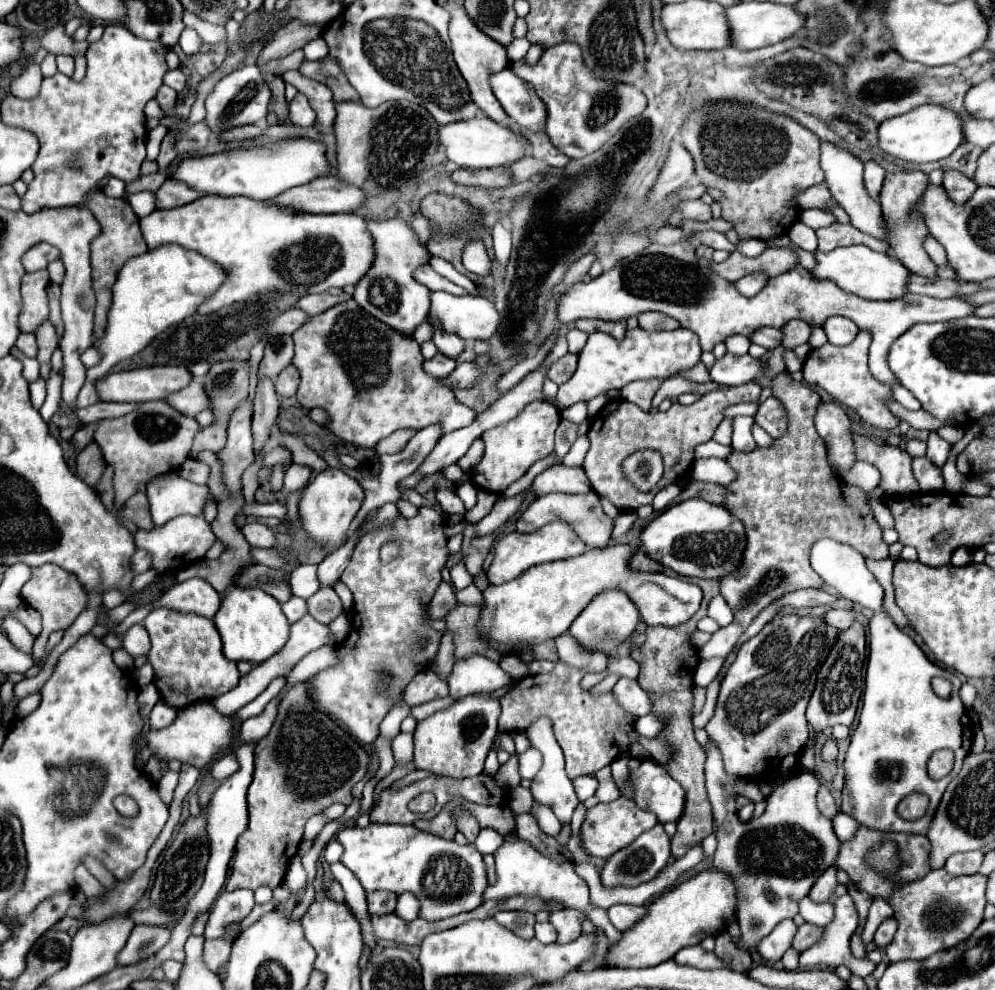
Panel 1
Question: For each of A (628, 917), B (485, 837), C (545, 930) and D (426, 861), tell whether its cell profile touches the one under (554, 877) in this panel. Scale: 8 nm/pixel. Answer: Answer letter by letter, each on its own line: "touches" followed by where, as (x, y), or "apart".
A: touches (612, 923)
B: touches (498, 847)
C: apart
D: touches (483, 892)

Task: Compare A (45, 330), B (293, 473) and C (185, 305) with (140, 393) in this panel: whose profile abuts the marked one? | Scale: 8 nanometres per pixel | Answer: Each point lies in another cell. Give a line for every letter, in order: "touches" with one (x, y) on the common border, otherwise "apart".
A: apart
B: apart
C: touches (99, 380)

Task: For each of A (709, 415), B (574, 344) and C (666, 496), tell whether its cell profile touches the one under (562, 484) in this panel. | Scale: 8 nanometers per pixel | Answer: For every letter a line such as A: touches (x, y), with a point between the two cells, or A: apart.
A: touches (586, 476)
B: apart
C: apart

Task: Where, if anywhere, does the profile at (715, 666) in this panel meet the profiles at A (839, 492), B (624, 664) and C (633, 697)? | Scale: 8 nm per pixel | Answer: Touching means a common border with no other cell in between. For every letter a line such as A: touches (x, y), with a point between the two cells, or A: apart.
A: touches (716, 656)
B: apart
C: apart

